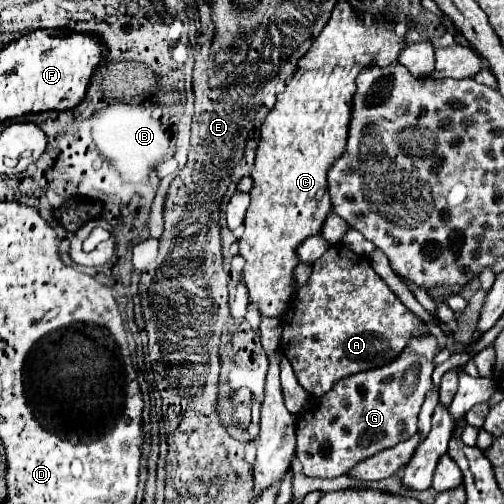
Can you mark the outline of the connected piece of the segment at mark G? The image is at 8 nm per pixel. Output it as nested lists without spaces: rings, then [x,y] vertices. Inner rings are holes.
[[[422,336],[388,366],[340,378],[330,392],[314,398],[314,406],[310,400],[296,420],[296,458],[302,462],[302,472],[306,476],[336,478],[346,474],[346,468],[352,468],[358,460],[412,438],[420,406],[432,386],[436,344],[434,336]],[[414,360],[420,362],[420,372]]]

